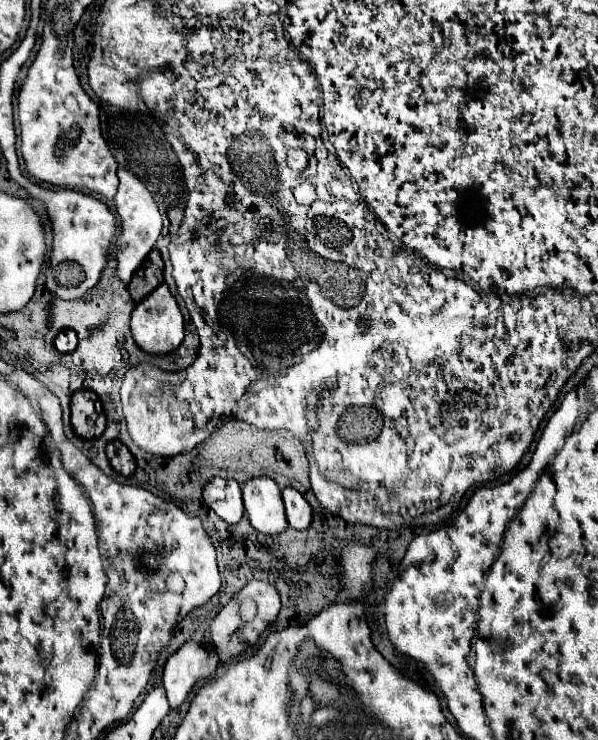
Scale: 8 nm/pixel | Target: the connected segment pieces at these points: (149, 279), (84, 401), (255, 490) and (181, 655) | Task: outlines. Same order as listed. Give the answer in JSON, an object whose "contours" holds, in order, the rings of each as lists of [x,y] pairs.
{"contours":[[[[152,250],[148,254],[148,258],[142,262],[142,266],[134,272],[132,282],[128,286],[130,296],[132,296],[134,302],[144,300],[156,286],[160,286],[164,282],[162,270],[164,270],[164,262],[160,258],[160,252]]],[[[80,390],[72,396],[72,428],[80,438],[98,438],[106,428],[106,416],[100,400],[90,390]]],[[[252,478],[242,486],[250,524],[262,534],[282,534],[288,528],[282,492],[270,478]]],[[[194,640],[186,642],[178,652],[174,652],[164,666],[162,686],[166,690],[166,698],[172,710],[176,710],[194,684],[202,678],[210,678],[216,672],[218,656],[214,650],[196,644]]]]}

